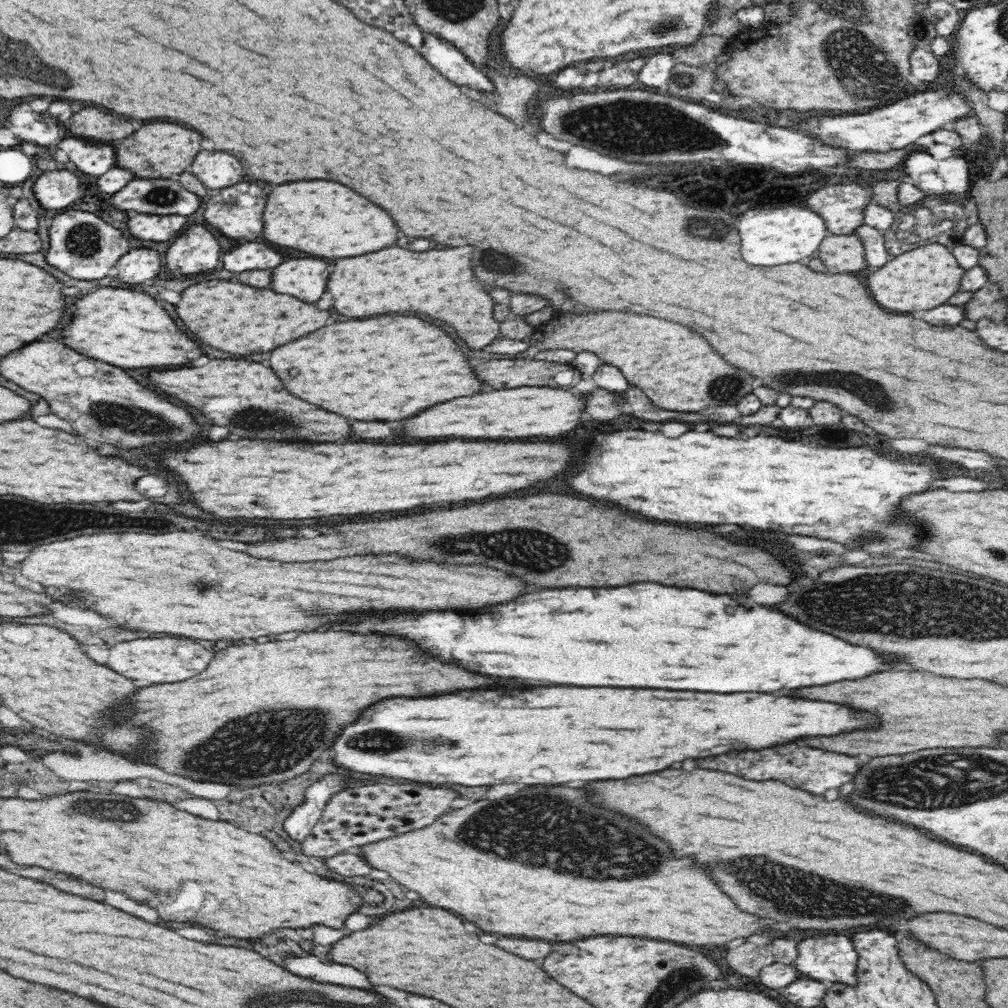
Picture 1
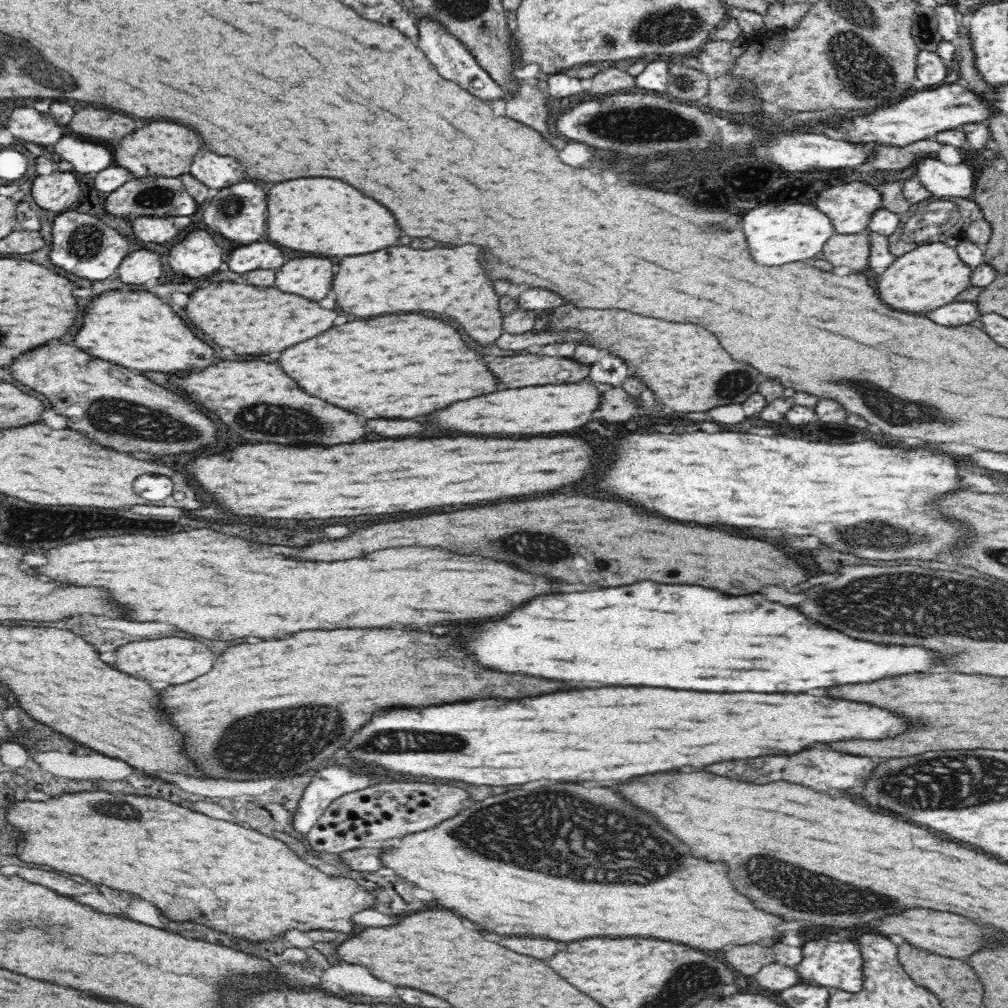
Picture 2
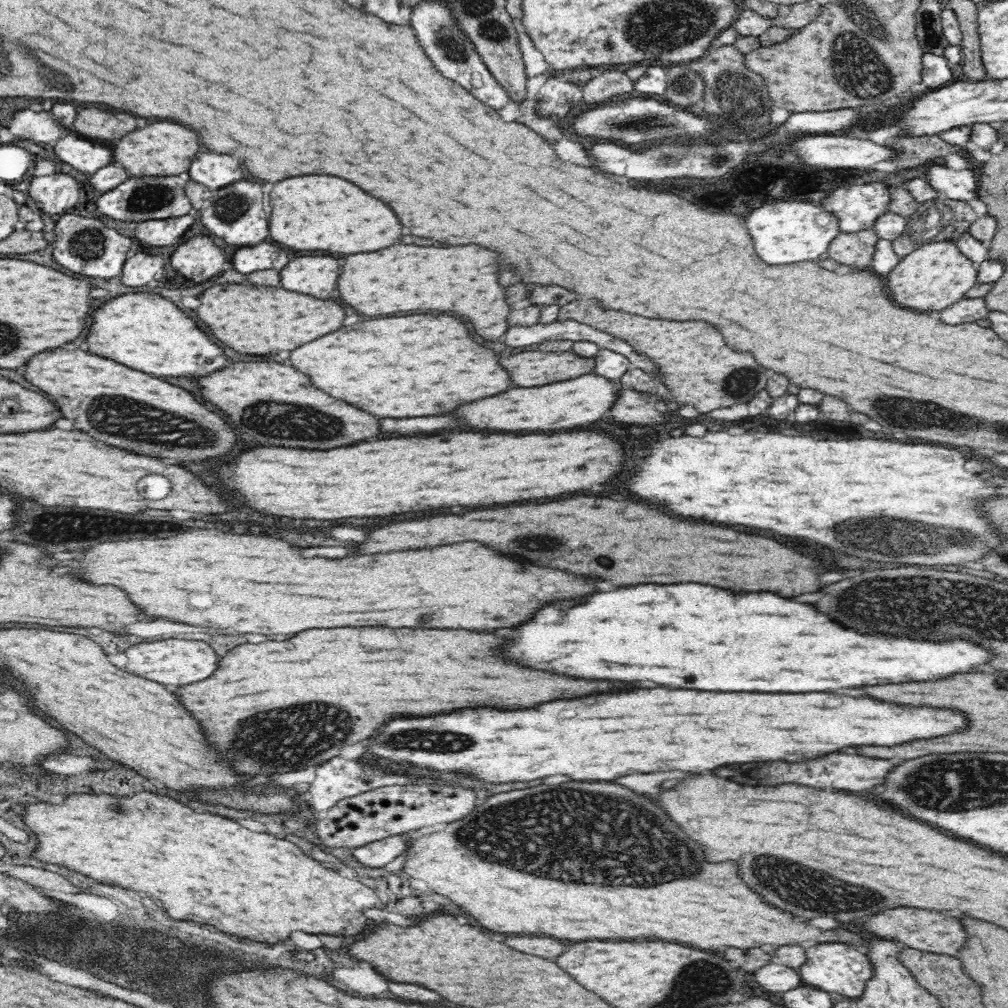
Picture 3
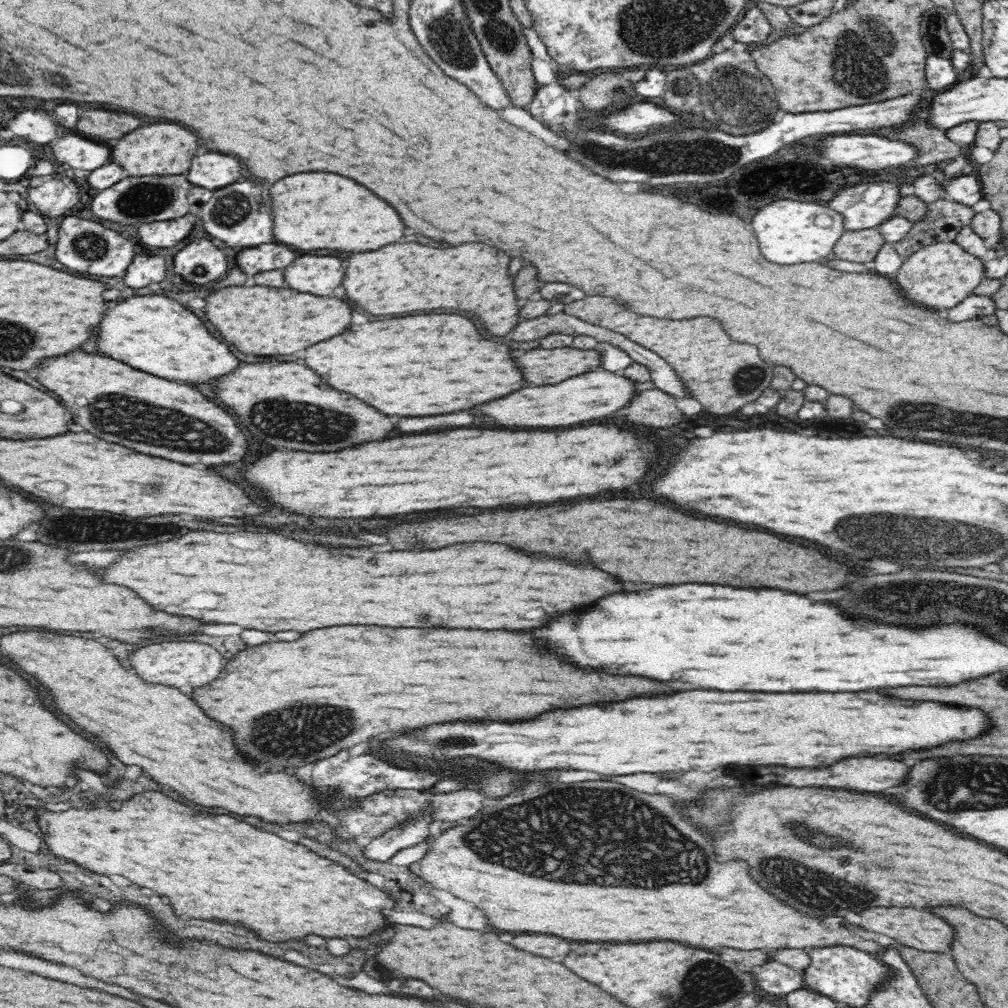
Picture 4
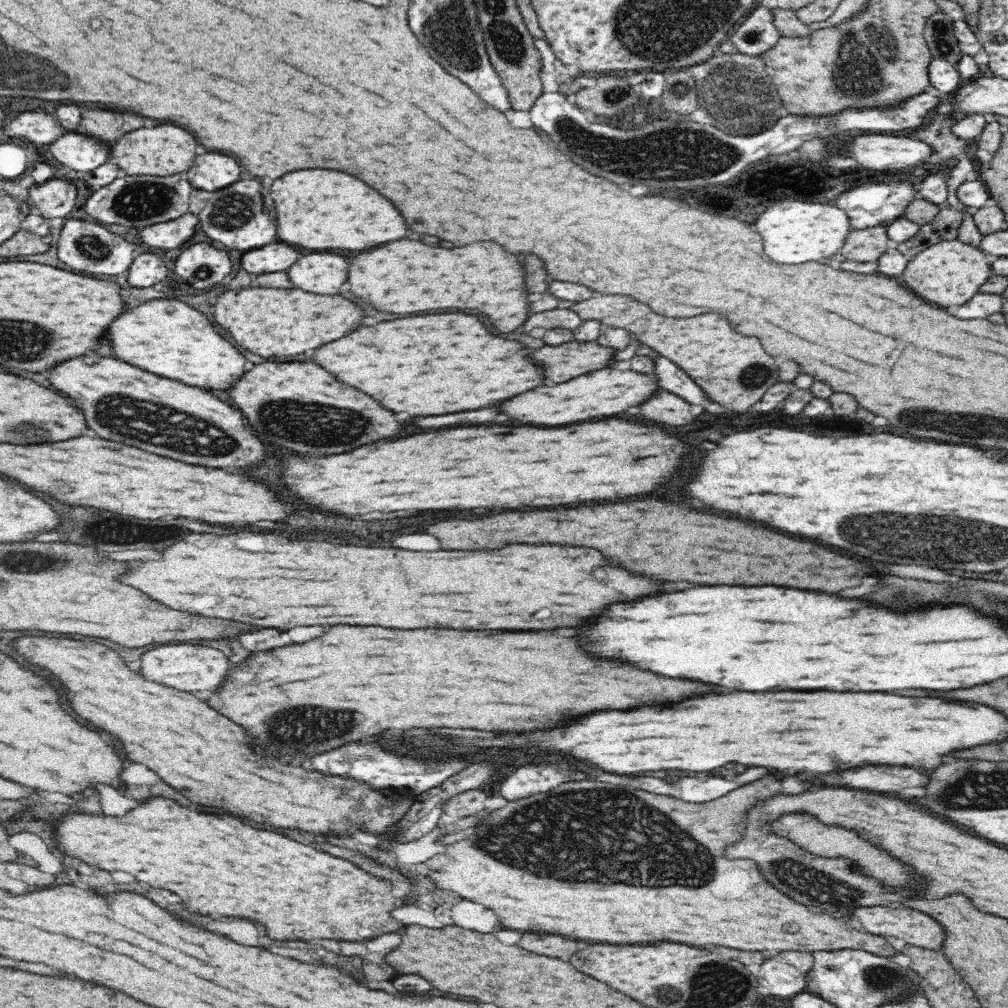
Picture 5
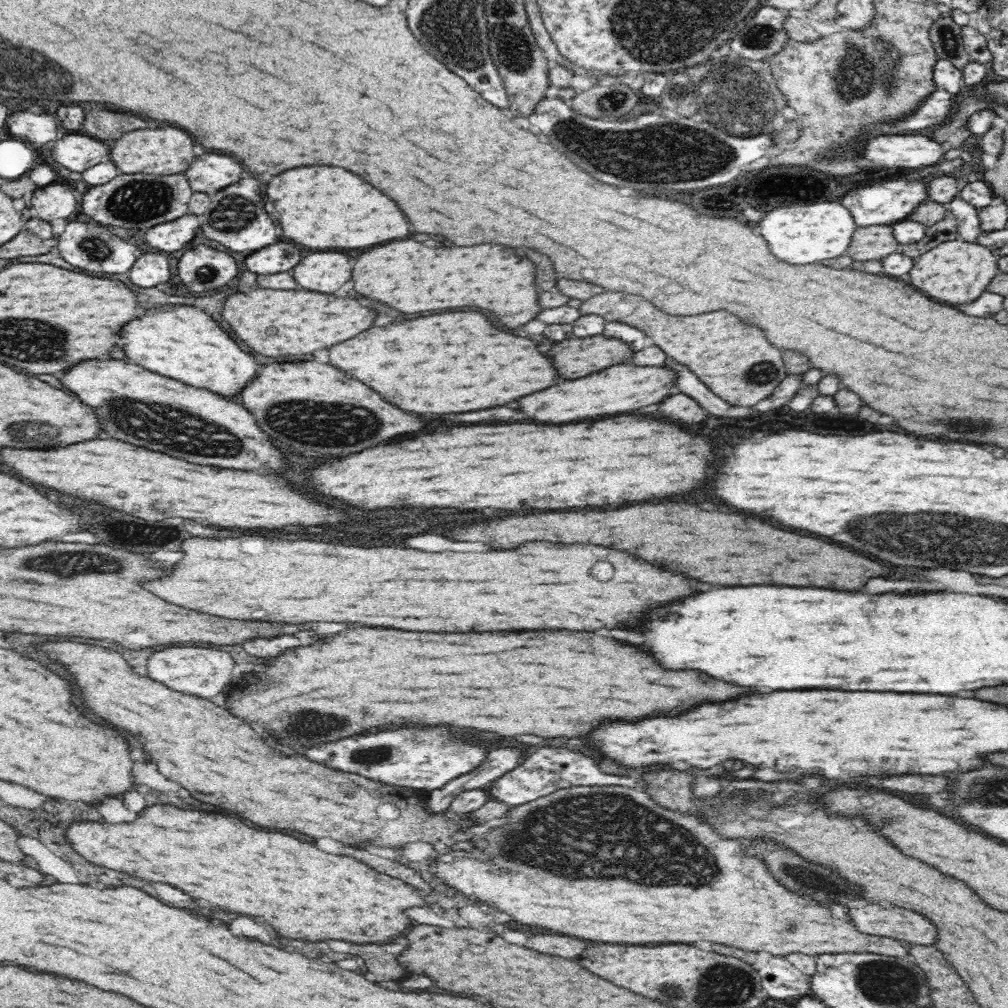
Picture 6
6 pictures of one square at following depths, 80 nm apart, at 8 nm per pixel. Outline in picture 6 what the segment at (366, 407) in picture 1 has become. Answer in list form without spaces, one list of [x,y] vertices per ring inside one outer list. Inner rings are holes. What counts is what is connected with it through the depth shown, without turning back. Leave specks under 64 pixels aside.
[[[446,312],[364,330],[364,334],[332,346],[328,350],[328,364],[344,370],[352,378],[362,380],[380,396],[388,398],[388,402],[400,406],[406,412],[458,414],[506,404],[556,384],[558,374],[550,358],[546,358],[536,348],[538,344],[528,338],[500,332],[486,320],[486,316],[478,312]]]

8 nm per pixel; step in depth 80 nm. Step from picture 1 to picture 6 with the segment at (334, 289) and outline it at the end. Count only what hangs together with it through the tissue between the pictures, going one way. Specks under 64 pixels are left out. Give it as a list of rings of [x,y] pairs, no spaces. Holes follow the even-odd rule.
[[[398,240],[358,256],[352,282],[358,294],[404,314],[444,308],[482,308],[492,312],[502,326],[518,328],[540,313],[534,272],[536,268],[530,260],[516,256],[512,248],[500,244],[428,248],[416,240]]]

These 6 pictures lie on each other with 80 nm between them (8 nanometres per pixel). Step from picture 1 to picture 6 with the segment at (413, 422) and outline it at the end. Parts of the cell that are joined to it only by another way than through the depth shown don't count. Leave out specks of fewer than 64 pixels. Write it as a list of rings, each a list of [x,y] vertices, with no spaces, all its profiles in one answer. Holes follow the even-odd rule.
[[[628,363],[614,365],[608,370],[600,370],[586,378],[566,380],[548,390],[528,394],[526,398],[518,400],[518,410],[522,410],[522,414],[526,414],[528,420],[548,422],[548,424],[562,424],[562,422],[594,418],[594,416],[620,414],[620,412],[642,408],[642,406],[658,404],[660,400],[672,394],[670,386],[674,384],[674,378],[676,376],[672,370],[658,368],[658,366],[646,368],[628,365]]]

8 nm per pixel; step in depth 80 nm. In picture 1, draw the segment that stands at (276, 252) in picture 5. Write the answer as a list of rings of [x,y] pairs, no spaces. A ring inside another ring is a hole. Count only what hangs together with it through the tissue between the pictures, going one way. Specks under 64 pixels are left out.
[[[257,242],[242,244],[232,248],[222,256],[222,264],[230,272],[244,272],[244,270],[266,270],[281,264],[282,260],[277,253]]]

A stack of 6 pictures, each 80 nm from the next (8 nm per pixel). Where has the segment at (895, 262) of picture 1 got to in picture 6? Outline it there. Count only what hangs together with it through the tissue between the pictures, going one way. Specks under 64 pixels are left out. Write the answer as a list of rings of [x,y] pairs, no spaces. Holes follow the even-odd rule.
[[[948,240],[920,258],[916,257],[914,268],[910,268],[910,282],[934,300],[946,304],[966,304],[987,291],[988,284],[999,272],[996,260],[998,257],[980,244]]]

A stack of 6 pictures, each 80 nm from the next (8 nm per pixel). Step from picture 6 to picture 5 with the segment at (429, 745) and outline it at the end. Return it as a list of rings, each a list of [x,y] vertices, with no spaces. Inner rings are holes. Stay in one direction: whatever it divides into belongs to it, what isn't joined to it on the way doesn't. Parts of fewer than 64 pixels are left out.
[[[354,741],[340,746],[340,750],[324,752],[312,758],[314,770],[320,774],[342,776],[342,778],[360,781],[372,789],[408,789],[413,794],[423,793],[440,786],[448,776],[466,768],[466,758],[448,758],[448,760],[419,760],[410,756],[397,756],[382,750],[379,744],[360,744]]]

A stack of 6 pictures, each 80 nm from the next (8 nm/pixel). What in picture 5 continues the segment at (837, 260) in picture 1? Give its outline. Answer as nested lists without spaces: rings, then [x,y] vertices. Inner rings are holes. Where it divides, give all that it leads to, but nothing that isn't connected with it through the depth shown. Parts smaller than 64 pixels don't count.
[[[884,227],[852,230],[840,254],[854,262],[874,262],[892,245],[886,234]]]

